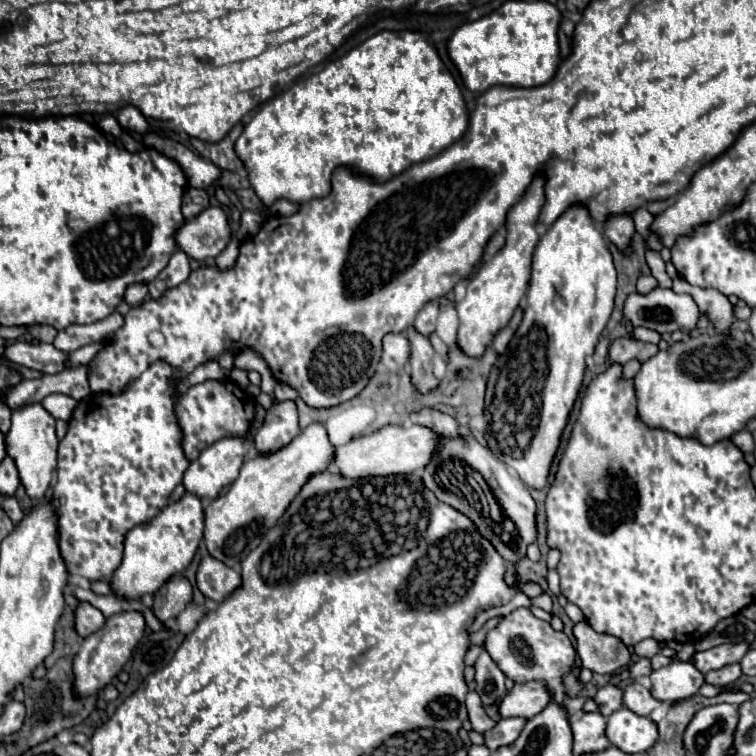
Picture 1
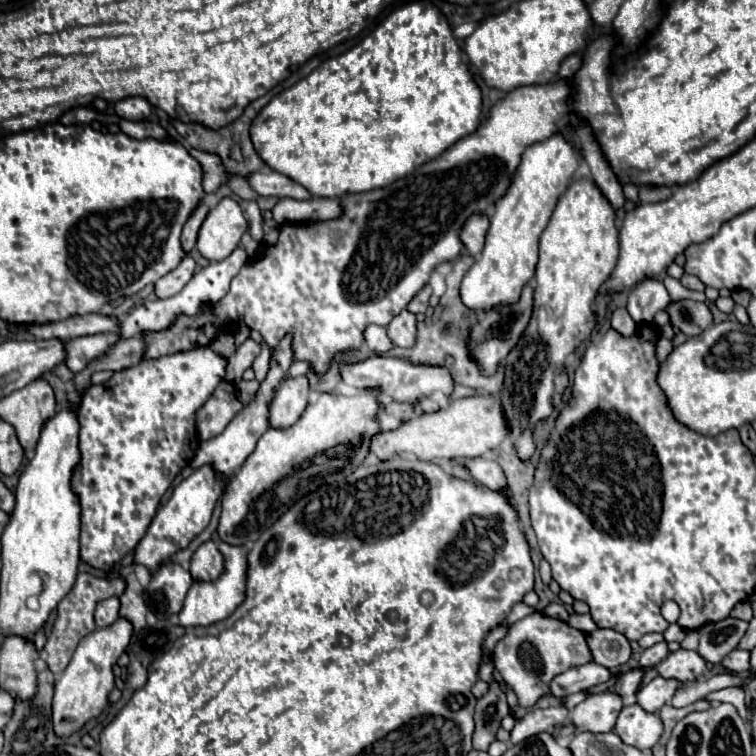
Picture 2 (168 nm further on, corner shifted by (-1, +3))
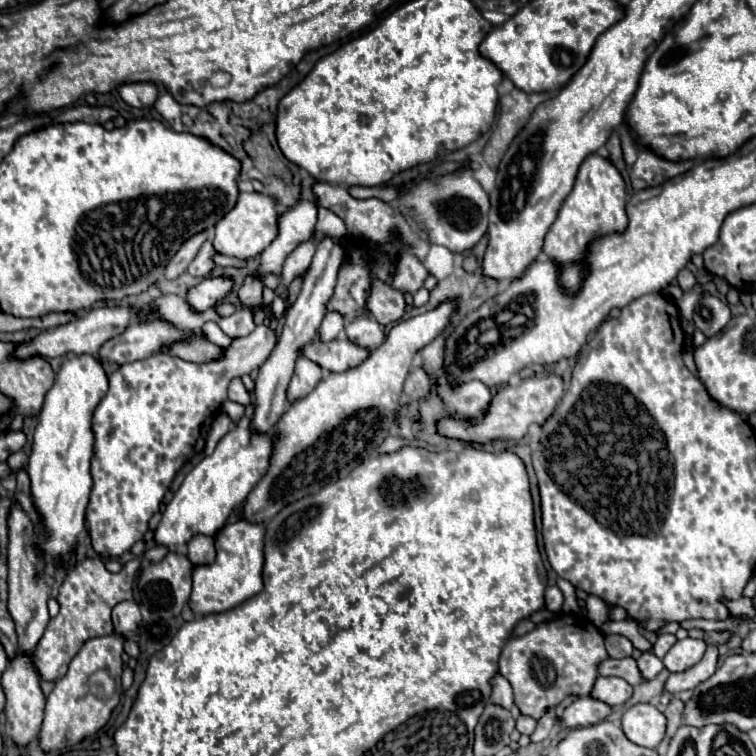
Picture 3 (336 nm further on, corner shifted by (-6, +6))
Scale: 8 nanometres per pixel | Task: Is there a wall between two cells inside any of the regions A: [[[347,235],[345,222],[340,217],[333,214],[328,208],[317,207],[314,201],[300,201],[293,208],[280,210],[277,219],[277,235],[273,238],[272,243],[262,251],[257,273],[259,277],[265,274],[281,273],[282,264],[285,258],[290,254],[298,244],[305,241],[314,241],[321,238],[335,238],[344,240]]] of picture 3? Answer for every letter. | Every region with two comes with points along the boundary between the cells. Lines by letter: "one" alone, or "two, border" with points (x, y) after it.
A: two, border (319, 207), (316, 210), (316, 220), (313, 229), (315, 239)

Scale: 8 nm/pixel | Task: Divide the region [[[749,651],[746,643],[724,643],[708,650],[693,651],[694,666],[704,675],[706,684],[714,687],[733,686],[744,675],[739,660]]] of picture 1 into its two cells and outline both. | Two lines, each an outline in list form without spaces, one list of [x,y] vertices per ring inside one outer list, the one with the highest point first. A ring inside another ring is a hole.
[[[724,643],[708,650],[693,651],[691,657],[694,666],[703,675],[710,670],[718,670],[730,664],[739,663],[739,660],[749,651],[746,643]]]
[[[734,663],[718,670],[710,670],[704,675],[704,681],[714,687],[733,686],[737,680],[741,681],[743,677],[739,663]]]

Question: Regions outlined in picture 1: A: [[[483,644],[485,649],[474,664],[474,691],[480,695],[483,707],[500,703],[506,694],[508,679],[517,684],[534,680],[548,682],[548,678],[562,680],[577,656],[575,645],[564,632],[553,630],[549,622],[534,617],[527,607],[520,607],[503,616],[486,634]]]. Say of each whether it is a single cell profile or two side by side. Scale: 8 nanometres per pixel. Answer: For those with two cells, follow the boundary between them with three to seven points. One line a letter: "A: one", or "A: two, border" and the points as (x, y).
A: two, border (486, 649), (490, 658), (507, 679)

